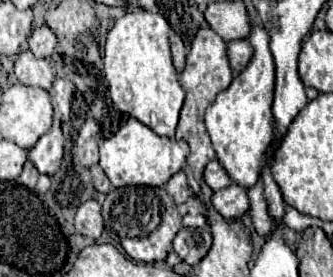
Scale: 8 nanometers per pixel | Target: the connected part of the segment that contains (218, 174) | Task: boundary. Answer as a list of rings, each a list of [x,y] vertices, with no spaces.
[[[217,159],[209,161],[209,165],[205,167],[205,173],[203,173],[203,179],[205,179],[205,183],[207,183],[213,191],[217,191],[217,189],[223,189],[223,187],[231,185],[231,179],[227,177],[225,169],[219,165],[219,161],[217,161]]]

